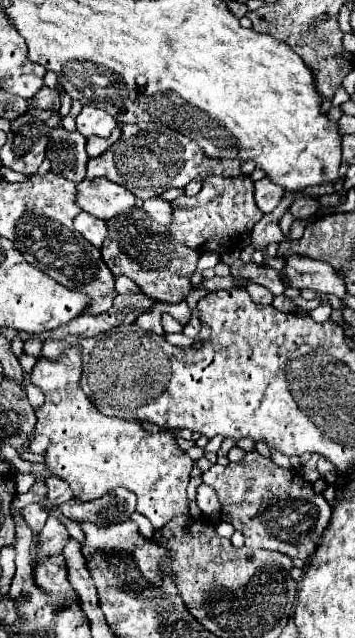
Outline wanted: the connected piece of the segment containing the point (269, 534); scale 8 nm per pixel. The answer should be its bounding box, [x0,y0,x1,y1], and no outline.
[202,451,332,561]

